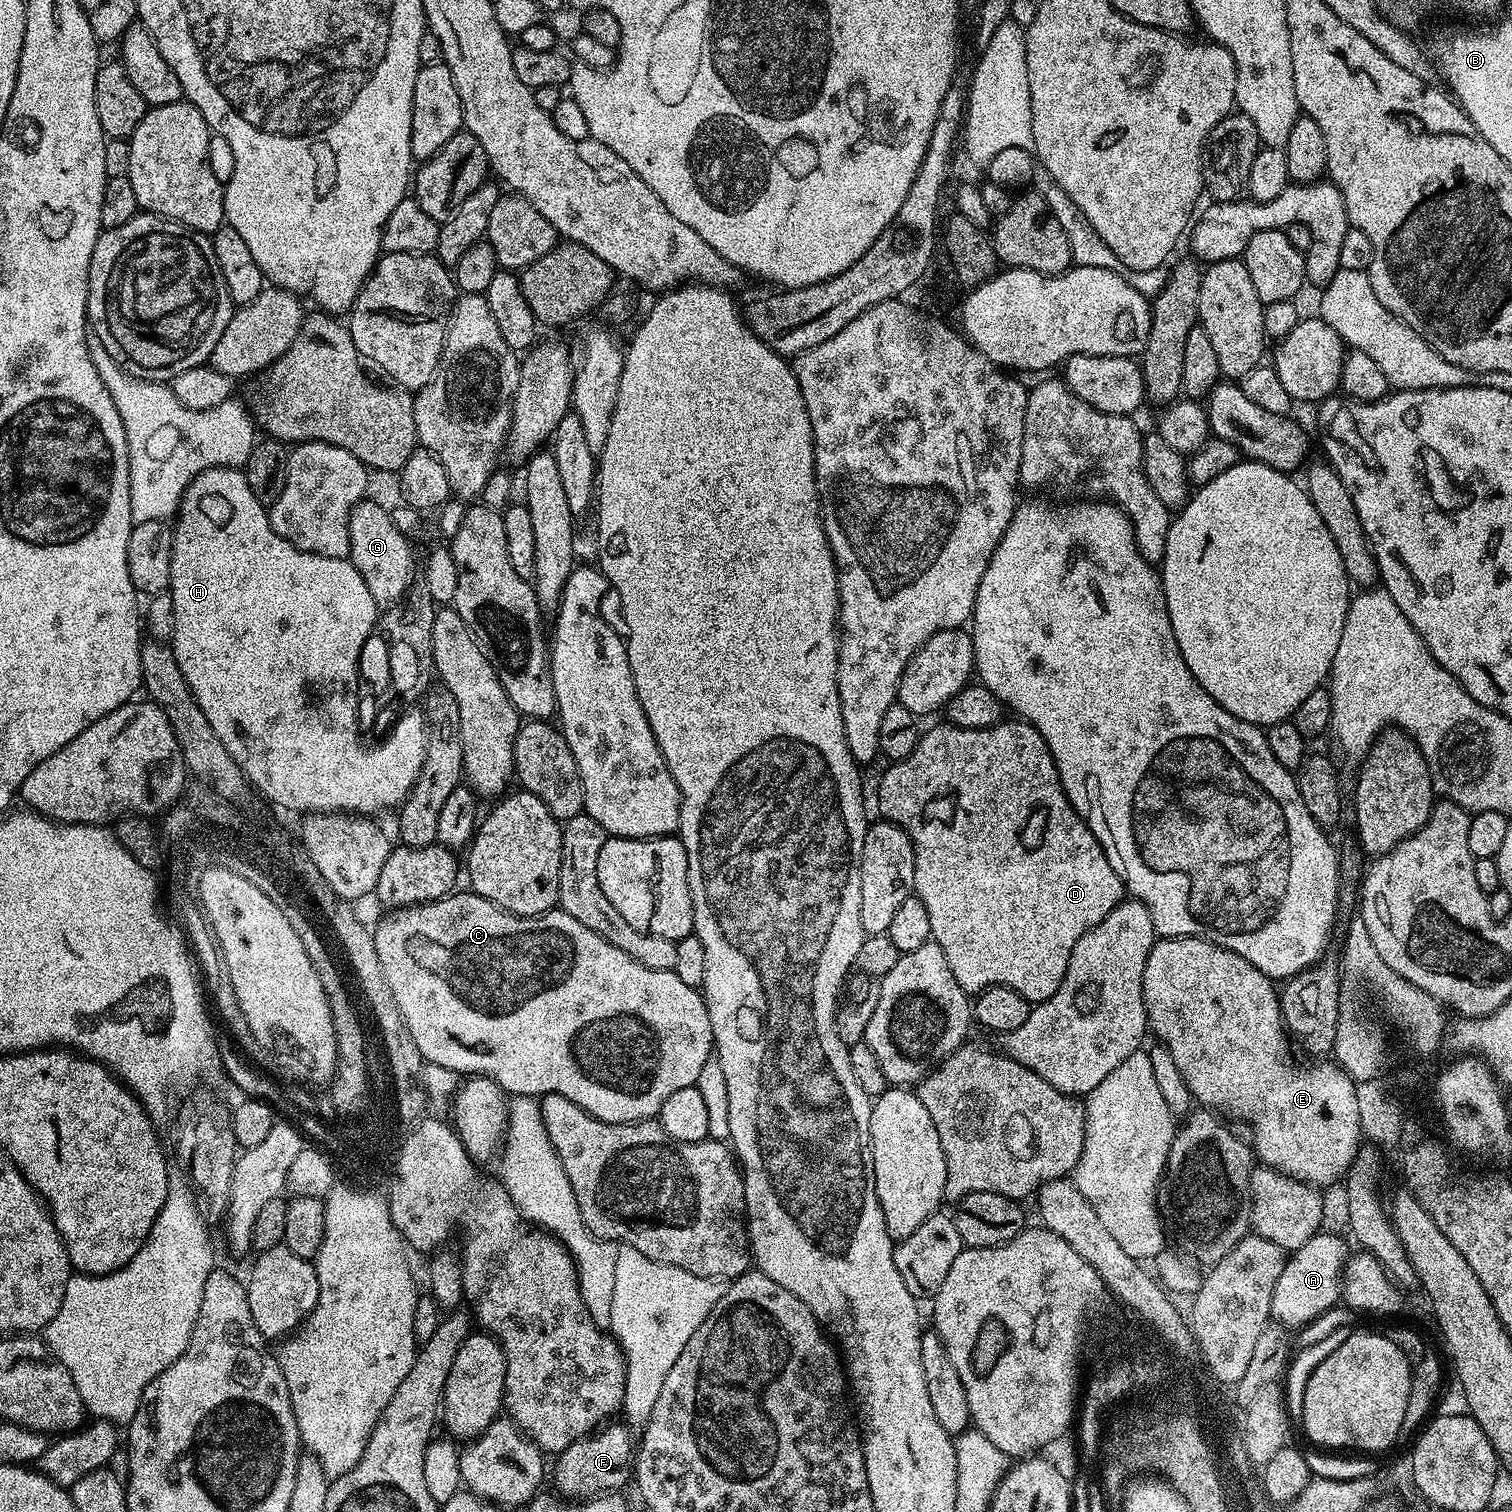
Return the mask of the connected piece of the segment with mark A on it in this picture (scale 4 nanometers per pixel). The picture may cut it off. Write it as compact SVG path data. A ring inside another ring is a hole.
M1321 1230L1310 1238L1310 1242L1306 1242L1285 1259L1282 1274L1278 1276L1278 1286L1274 1286L1273 1321L1289 1330L1299 1330L1311 1323L1316 1316L1337 1307L1342 1296L1342 1273L1350 1255L1349 1241L1344 1241L1342 1237L1344 1236Z

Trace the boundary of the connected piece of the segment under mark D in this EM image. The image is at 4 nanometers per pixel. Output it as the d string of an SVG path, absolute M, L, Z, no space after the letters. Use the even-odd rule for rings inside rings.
M1020 722L1015 723L1016 724L1010 725L1009 728L1004 728L1005 726L997 726L994 728L954 728L951 726L943 726L944 728L932 728L929 732L926 732L926 734L921 735L920 742L916 745L916 749L913 750L905 760L895 761L894 766L888 766L888 769L885 770L884 777L880 780L879 815L888 819L892 824L899 824L912 839L912 849L914 850L914 892L915 895L919 896L922 906L926 906L926 914L930 914L930 930L934 937L934 943L946 954L946 962L950 966L950 974L954 974L954 982L958 982L962 986L962 990L969 994L979 994L984 991L986 986L1006 984L1010 990L1023 992L1025 998L1030 1002L1039 1002L1048 999L1049 995L1055 992L1056 985L1063 982L1064 967L1070 962L1072 945L1078 942L1078 938L1082 934L1086 934L1090 928L1093 928L1098 920L1106 918L1106 914L1110 914L1112 907L1120 903L1122 899L1122 885L1118 874L1114 874L1112 868L1105 861L1104 850L1097 845L1094 834L1088 830L1087 824L1081 821L1080 815L1077 814L1072 808L1072 804L1065 797L1064 788L1058 783L1054 758L1041 741L1038 730L1031 726L1025 726Z

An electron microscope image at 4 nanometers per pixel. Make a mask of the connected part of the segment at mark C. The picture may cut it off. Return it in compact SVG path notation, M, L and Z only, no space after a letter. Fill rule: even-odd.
M471 890L459 892L433 904L414 904L411 908L393 911L374 928L378 958L382 958L382 970L386 970L390 990L394 990L394 1002L398 1002L398 1010L402 1010L404 1028L410 1043L427 1063L446 1066L457 1074L468 1072L464 1074L486 1076L513 1097L539 1098L551 1092L562 1094L562 1098L570 1098L570 1102L594 1118L611 1124L635 1124L637 1120L659 1117L662 1102L666 1102L670 1094L695 1085L698 1074L702 1074L702 1066L706 1066L706 1062L714 1056L710 1014L703 995L697 989L686 986L678 974L650 970L634 962L630 954L622 954L618 946L610 946L606 938L594 934L594 930L586 930L586 926L582 926L578 918L570 918L570 914L553 910L540 916L513 916Z

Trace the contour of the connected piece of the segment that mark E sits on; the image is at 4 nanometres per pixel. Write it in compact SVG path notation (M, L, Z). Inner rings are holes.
M1169 936L1157 939L1153 944L1150 954L1146 958L1146 966L1142 974L1142 990L1144 991L1144 1005L1148 1015L1148 1027L1154 1033L1159 1043L1166 1050L1170 1050L1174 1063L1178 1070L1182 1070L1182 1078L1186 1078L1186 1086L1192 1091L1195 1103L1208 1110L1215 1110L1229 1117L1241 1116L1252 1127L1250 1143L1255 1159L1261 1165L1276 1168L1288 1176L1295 1176L1311 1185L1329 1186L1343 1181L1348 1175L1348 1167L1356 1158L1356 1153L1361 1151L1362 1133L1358 1114L1358 1098L1356 1097L1356 1084L1335 1062L1312 1062L1309 1068L1295 1068L1292 1060L1288 1057L1288 1044L1290 1037L1284 1026L1284 1019L1280 1013L1280 997L1274 981L1262 974L1246 958L1226 950L1222 946L1212 944L1204 936Z

